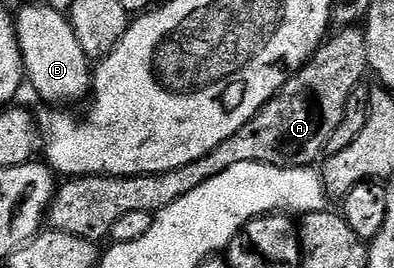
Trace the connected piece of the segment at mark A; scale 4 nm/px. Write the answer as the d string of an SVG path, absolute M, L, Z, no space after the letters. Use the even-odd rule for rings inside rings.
M346 26L337 32L340 33L336 37L333 35L320 45L320 49L300 71L289 75L288 81L277 92L276 99L254 114L254 118L250 118L242 130L230 134L222 146L214 146L210 154L198 158L198 162L190 162L190 166L162 174L65 179L52 198L47 223L57 232L100 242L102 238L110 237L111 228L126 214L139 211L155 214L166 210L170 202L178 202L178 198L190 194L190 190L202 186L202 182L218 178L222 170L230 170L230 166L238 162L262 162L283 168L315 165L315 160L319 161L325 155L330 134L334 134L344 120L350 94L354 94L358 85L365 83L370 72L367 31L360 26Z

